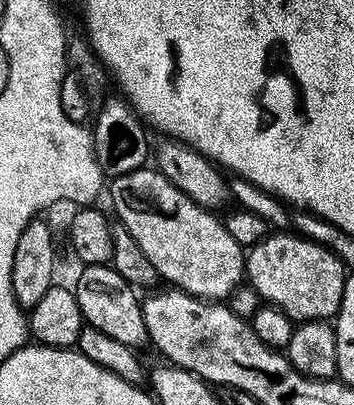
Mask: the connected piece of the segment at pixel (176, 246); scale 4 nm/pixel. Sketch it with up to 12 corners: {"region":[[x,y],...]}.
{"region":[[156,167],[112,178],[116,220],[162,282],[202,299],[242,284],[224,220]]}

